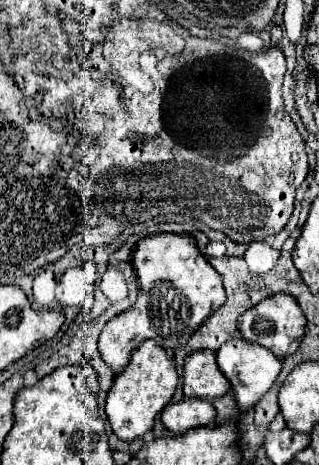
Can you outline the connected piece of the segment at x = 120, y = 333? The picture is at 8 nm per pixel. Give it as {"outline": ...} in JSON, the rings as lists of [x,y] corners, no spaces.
{"outline":[[[165,233],[141,239],[133,251],[133,265],[141,289],[137,303],[133,309],[113,317],[99,337],[101,359],[117,375],[127,367],[131,353],[147,339],[157,341],[163,349],[185,347],[201,323],[225,303],[221,275],[207,263],[189,235]]]}

